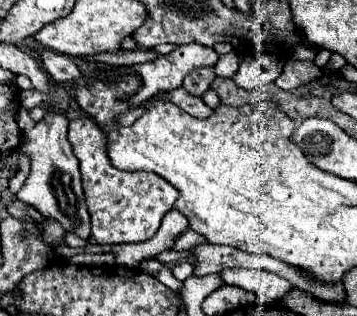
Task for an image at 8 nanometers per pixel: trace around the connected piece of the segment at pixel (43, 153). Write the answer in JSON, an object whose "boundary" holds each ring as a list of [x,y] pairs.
{"boundary":[[[45,114],[41,122],[35,124],[29,132],[23,134],[19,152],[27,154],[31,160],[31,172],[25,180],[23,188],[17,192],[17,198],[25,204],[37,208],[45,218],[59,222],[63,228],[71,228],[77,236],[89,238],[91,218],[85,204],[85,194],[81,188],[79,162],[73,154],[73,148],[67,140],[69,120],[61,114]]]}

